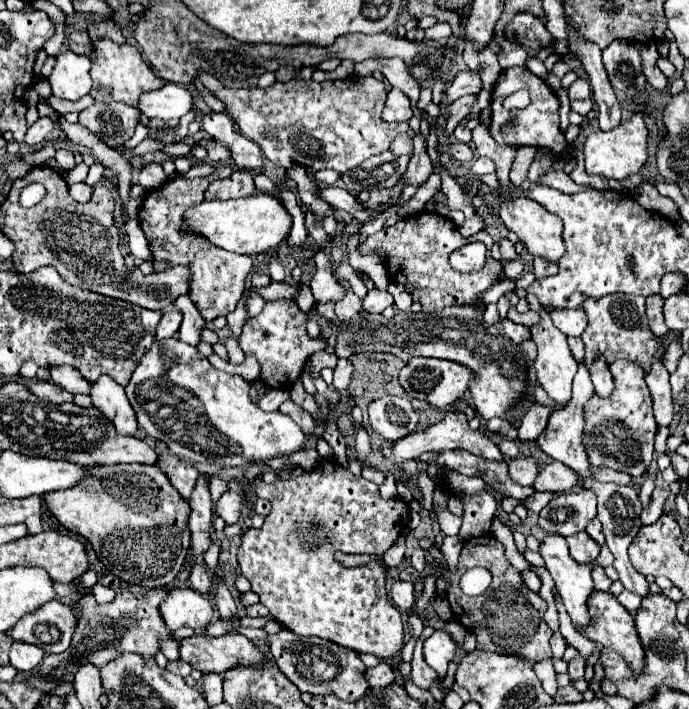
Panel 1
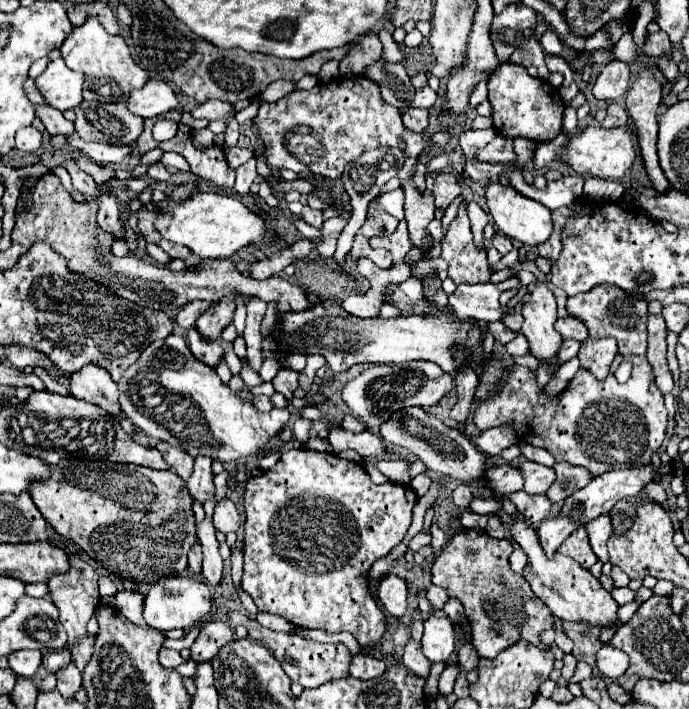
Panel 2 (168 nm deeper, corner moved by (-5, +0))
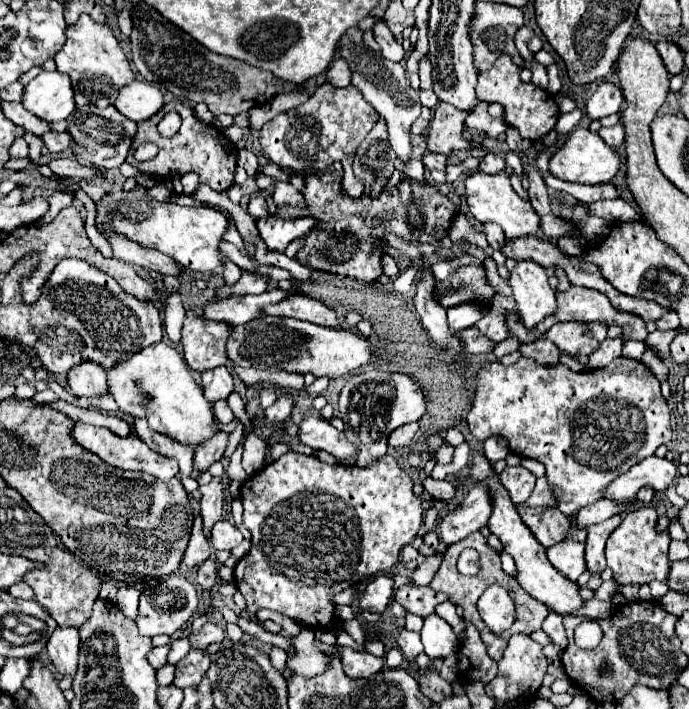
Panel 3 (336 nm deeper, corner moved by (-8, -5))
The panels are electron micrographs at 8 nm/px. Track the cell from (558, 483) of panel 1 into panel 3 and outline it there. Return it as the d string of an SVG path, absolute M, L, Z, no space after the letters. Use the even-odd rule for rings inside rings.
M521 465L519 467L505 467L505 471L501 473L501 483L509 491L509 497L515 505L525 503L529 499L529 495L533 493L535 481L537 481L537 477Z

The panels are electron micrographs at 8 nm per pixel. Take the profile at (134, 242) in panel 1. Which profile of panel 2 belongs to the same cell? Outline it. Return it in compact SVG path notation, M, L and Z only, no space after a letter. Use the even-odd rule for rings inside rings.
M148 244L148 246L146 246L146 250L148 250L148 256L150 256L152 260L160 262L160 264L170 264L170 262L172 262L172 258L170 258L170 256L166 256L166 252L164 252L160 246Z

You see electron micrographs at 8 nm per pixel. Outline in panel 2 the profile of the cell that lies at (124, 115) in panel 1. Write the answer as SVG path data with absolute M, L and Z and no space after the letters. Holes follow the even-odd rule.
M82 102L74 108L74 128L86 142L100 142L112 146L130 146L142 132L144 120L130 114L126 102L94 104Z

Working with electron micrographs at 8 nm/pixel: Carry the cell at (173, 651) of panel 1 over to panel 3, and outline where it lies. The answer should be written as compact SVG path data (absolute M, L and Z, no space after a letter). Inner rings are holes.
M187 637L183 639L177 639L177 641L171 641L171 651L169 651L169 663L171 665L177 665L191 649L191 643Z

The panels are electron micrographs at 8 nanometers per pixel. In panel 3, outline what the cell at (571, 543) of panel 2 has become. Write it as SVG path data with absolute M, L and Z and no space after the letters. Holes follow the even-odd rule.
M577 531L573 533L573 537L553 545L547 549L547 557L549 561L561 571L565 573L565 577L577 581L577 577L581 573L587 571L585 565L585 531Z

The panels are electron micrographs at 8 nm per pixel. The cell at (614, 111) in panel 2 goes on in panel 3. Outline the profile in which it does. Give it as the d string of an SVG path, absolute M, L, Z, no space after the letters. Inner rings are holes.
M623 125L601 127L601 129L599 129L599 135L605 139L605 143L607 143L607 145L613 145L613 147L621 147L621 145L623 145L623 139L625 139Z

